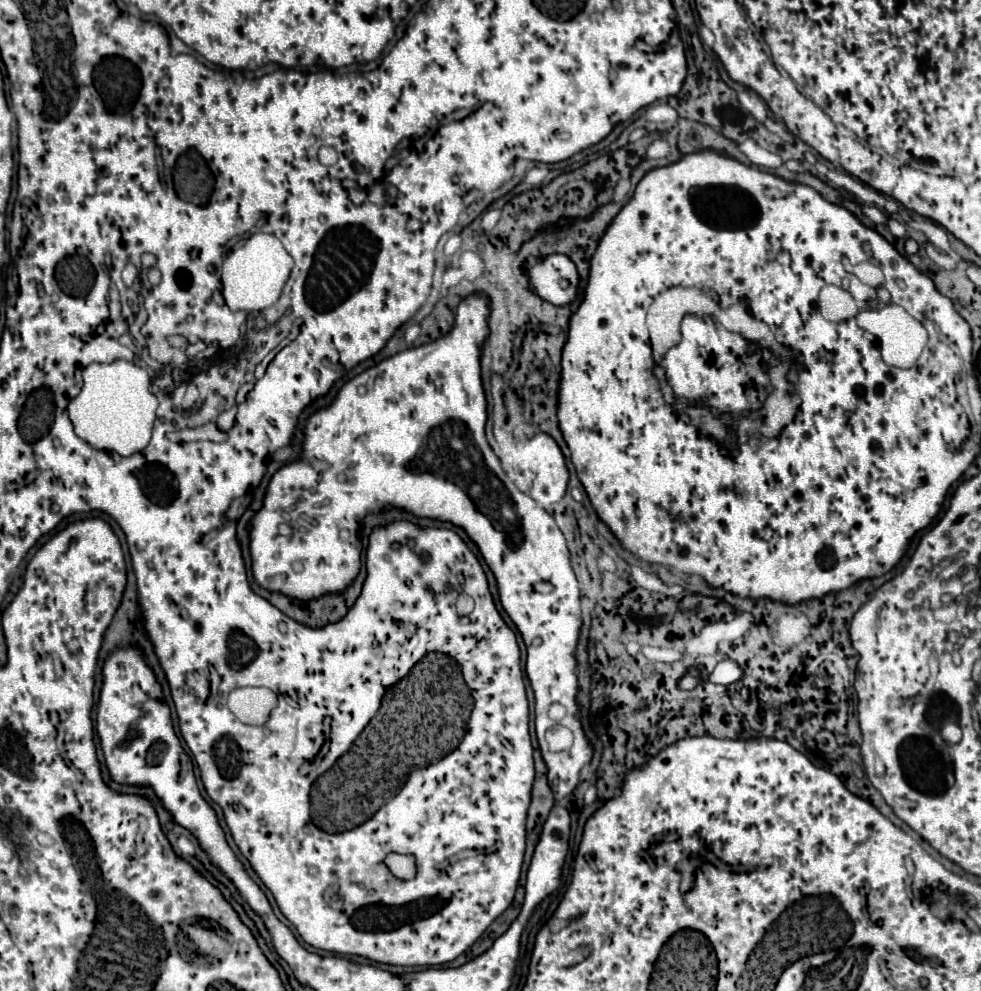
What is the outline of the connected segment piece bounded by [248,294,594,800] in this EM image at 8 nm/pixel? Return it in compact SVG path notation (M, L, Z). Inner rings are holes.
M480 294L466 298L458 306L456 324L450 334L430 344L408 348L378 362L376 366L348 380L330 406L314 412L314 416L308 418L304 428L302 456L296 462L282 466L276 476L272 476L264 494L262 508L252 516L248 524L252 576L256 576L254 580L258 582L258 586L298 600L312 600L324 594L342 594L348 586L352 586L362 566L362 544L358 538L360 522L364 520L364 514L380 512L384 506L394 506L420 518L436 518L464 528L468 538L480 548L480 554L488 568L494 572L500 604L524 638L528 650L526 676L530 680L535 698L535 731L538 734L542 758L548 768L548 782L554 796L558 796L560 800L576 788L582 766L586 766L594 754L594 748L588 742L584 728L578 720L580 708L576 702L578 676L574 650L578 646L578 634L582 626L580 590L570 566L566 540L558 530L554 518L538 502L522 494L510 478L506 478L500 460L486 442L486 396L480 380L480 346L488 336L486 318L488 300ZM320 490L324 490L326 494L332 492L332 496L320 496L320 500L316 500L312 492ZM308 494L308 502L314 504L312 518L318 524L300 538L278 536L278 524L284 522L286 512L290 512L290 508L298 500L308 498ZM332 498L336 504L334 512L332 504L322 504ZM536 582L550 585L549 593L536 592L532 588ZM554 702L566 706L566 716L562 724L574 734L572 748L562 754L552 754L544 740L544 732L554 726L554 722L548 718L548 708Z

